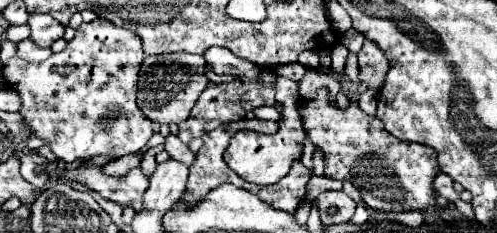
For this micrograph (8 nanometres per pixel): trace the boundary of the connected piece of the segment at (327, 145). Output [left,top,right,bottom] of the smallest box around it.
[298,90,440,212]

